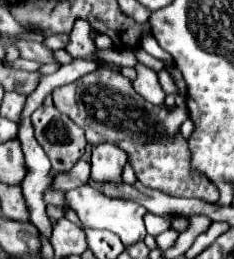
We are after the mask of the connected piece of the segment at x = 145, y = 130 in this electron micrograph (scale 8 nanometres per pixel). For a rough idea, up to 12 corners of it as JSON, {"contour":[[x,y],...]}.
{"contour":[[119,69],[55,89],[91,145],[125,147],[145,187],[215,203],[191,175],[187,109],[151,107]]}

